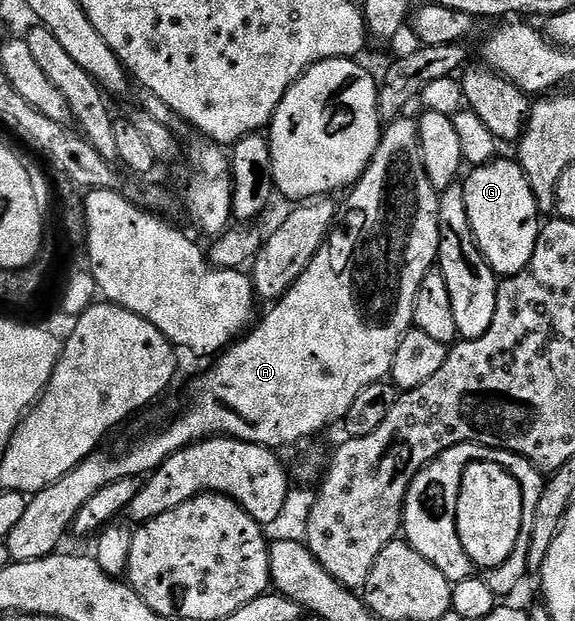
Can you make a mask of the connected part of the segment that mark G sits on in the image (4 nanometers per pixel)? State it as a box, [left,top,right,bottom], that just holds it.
[461,157,541,276]

